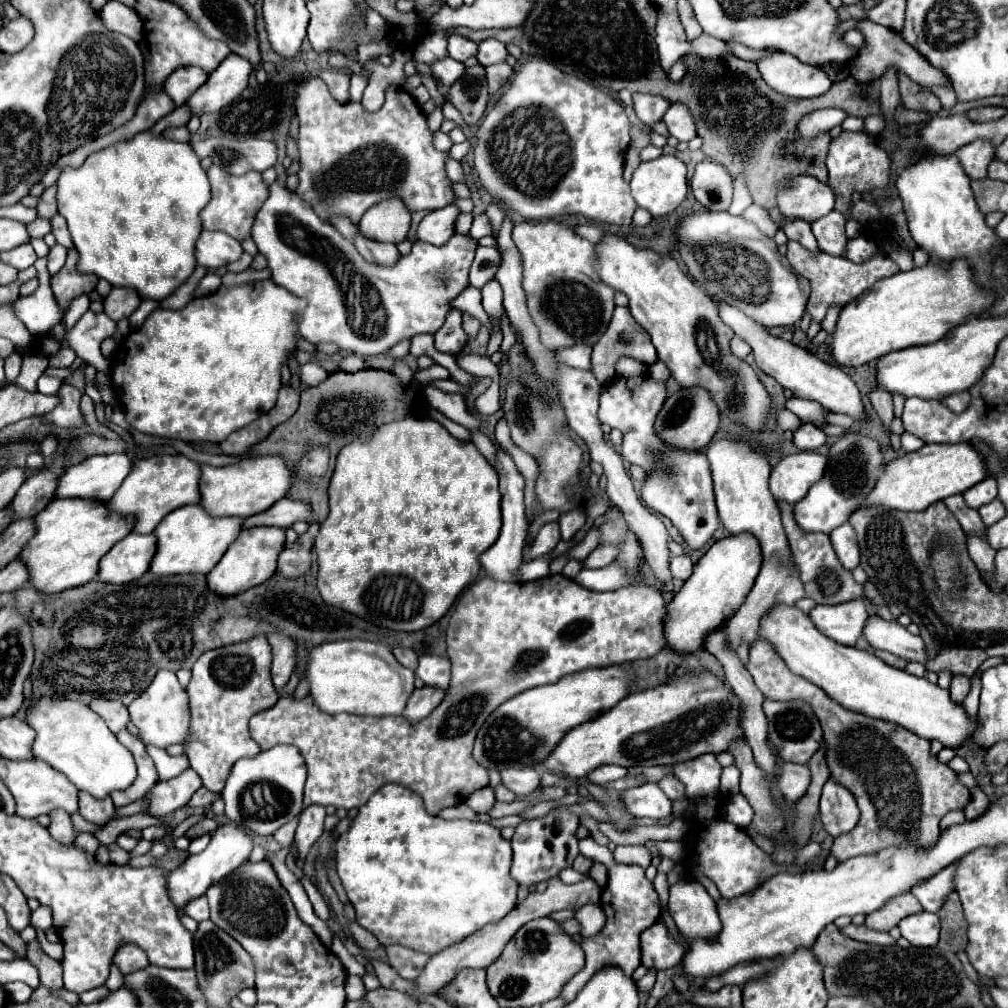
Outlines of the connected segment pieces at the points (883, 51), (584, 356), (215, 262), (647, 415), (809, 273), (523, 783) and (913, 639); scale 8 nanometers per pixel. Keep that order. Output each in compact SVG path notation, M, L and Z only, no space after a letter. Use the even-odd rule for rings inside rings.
M859 20L857 26L855 26L855 30L863 32L863 36L865 36L863 48L861 48L861 50L855 54L855 58L851 58L851 62L849 62L849 70L851 70L851 76L853 76L855 80L859 80L859 82L877 82L877 80L881 78L879 74L883 74L883 70L885 70L887 66L897 66L897 68L903 68L903 72L905 72L911 80L915 80L917 84L937 84L937 86L947 86L947 84L949 84L949 78L947 78L941 70L933 68L915 48L911 48L911 46L909 46L897 32L893 32L891 28L885 28L885 26L881 26L881 24L871 22L871 20Z
M579 344L579 346L571 346L571 348L565 348L559 352L559 358L573 366L573 368L583 368L583 370L589 370L589 360L591 360L591 350L593 346L587 346L587 344Z
M203 230L195 246L197 264L205 268L228 266L231 262L239 260L241 254L243 254L241 244L229 234L217 230Z
M615 376L601 390L601 406L599 420L601 424L609 424L611 428L619 428L623 432L621 456L647 470L649 478L643 486L643 502L651 510L667 516L687 544L693 550L703 548L703 544L713 536L719 526L719 516L715 508L713 482L709 462L703 452L685 452L665 446L653 430L653 420L659 408L665 402L665 384L657 384L651 378L623 378Z
M789 242L789 252L787 252L787 260L791 264L791 268L795 270L795 274L803 276L809 280L811 284L811 296L807 300L807 312L811 314L811 318L815 322L821 322L827 308L831 304L839 304L845 306L849 300L857 298L861 292L869 290L877 280L885 278L885 276L893 276L895 272L899 272L897 264L893 260L889 260L885 254L877 254L871 260L863 262L863 264L855 264L847 258L837 258L831 254L811 254L809 250L805 250L801 244L797 242Z
M503 770L503 784L513 790L517 796L529 796L541 788L541 776L537 770ZM513 786L513 788L511 788Z
M869 618L863 630L863 636L869 646L887 650L907 662L927 662L927 650L921 636L913 636L897 622L887 622L883 618Z

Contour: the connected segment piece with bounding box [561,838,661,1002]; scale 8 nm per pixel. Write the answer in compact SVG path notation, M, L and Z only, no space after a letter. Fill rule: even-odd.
M585 838L579 842L579 852L591 860L603 862L609 870L609 880L607 886L603 888L601 894L601 908L607 916L607 922L603 926L603 930L595 936L583 938L581 940L581 948L585 952L585 968L579 970L561 990L561 998L565 998L567 1002L571 1002L577 992L591 980L591 976L601 970L603 966L619 966L625 970L627 976L633 974L633 970L641 964L641 946L639 946L639 934L653 926L659 916L661 916L661 902L659 896L653 888L653 882L647 880L645 870L641 866L627 866L627 864L617 864L613 862L613 856L607 852L607 846L599 846L593 842L593 838Z

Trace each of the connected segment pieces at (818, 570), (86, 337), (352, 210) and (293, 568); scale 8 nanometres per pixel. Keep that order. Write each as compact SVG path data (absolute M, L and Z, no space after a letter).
M779 502L777 506L781 510L781 518L783 518L783 526L789 538L789 546L793 552L793 562L801 574L801 582L805 586L805 594L809 598L813 598L817 604L843 604L843 602L851 602L861 598L861 584L853 580L853 574L849 570L845 570L831 546L829 534L813 534L813 532L803 532L801 528L797 528L793 514L791 514L791 506L787 502Z
M87 310L81 320L73 326L73 330L67 334L69 346L75 350L79 358L83 358L87 364L95 366L97 372L109 372L111 362L105 360L105 356L99 350L99 344L113 336L115 332L115 322L105 318L105 312L95 314L93 310Z
M311 78L297 92L297 116L299 116L299 186L297 194L307 202L323 222L331 222L333 216L347 216L353 224L375 204L399 198L405 202L409 212L437 210L455 202L451 180L445 172L445 162L451 158L449 152L441 152L433 146L433 134L427 126L427 118L421 112L415 98L401 86L387 86L385 104L373 118L361 118L361 102L337 102L321 78Z
M309 524L307 532L301 534L295 544L287 544L281 554L279 554L279 566L277 566L277 574L281 578L299 578L303 574L309 572L311 568L311 548L313 548L313 540L315 534L319 530L319 524Z

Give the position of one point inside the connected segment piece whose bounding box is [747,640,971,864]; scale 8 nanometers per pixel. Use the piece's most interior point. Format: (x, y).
(902, 791)

